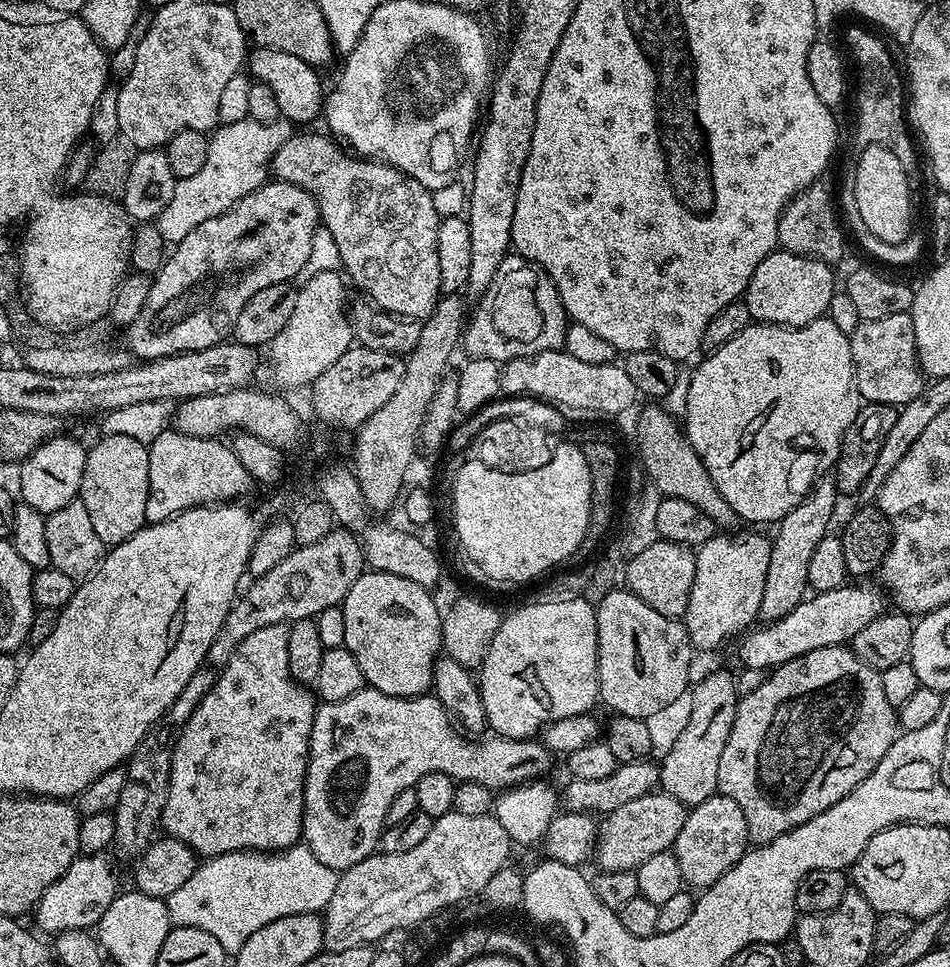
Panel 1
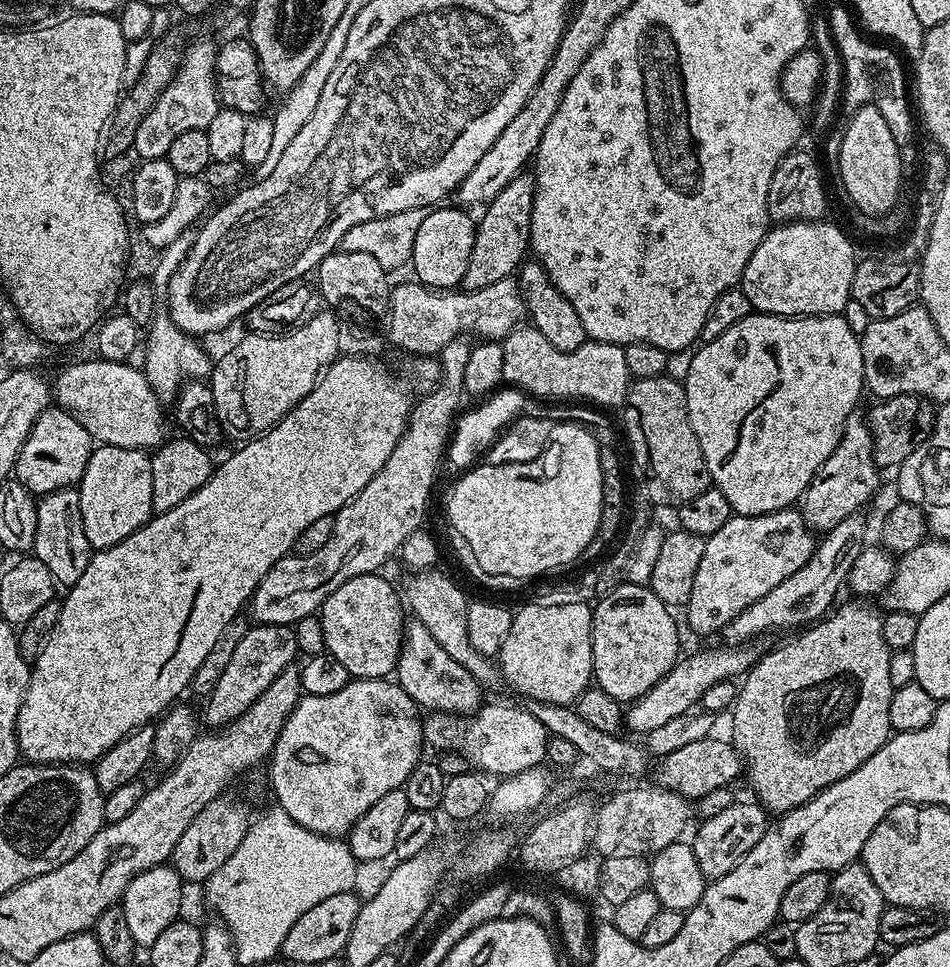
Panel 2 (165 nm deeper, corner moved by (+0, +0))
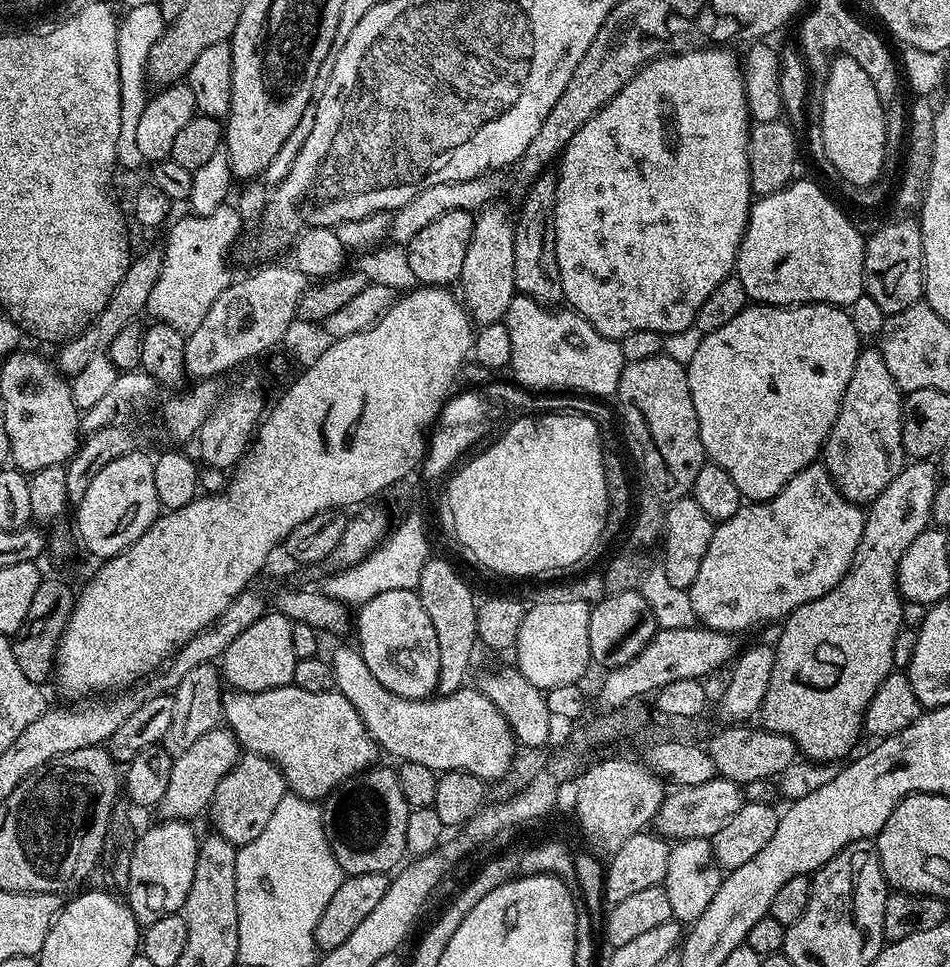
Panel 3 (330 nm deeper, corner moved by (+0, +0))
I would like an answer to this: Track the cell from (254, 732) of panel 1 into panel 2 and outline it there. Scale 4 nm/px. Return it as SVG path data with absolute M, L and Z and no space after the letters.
M256 624L249 627L246 638L238 642L234 655L230 657L230 663L226 665L226 671L222 678L218 678L218 686L214 686L211 696L207 697L208 709L202 712L202 716L209 720L209 725L223 726L238 718L297 659L296 639L292 628L287 624Z

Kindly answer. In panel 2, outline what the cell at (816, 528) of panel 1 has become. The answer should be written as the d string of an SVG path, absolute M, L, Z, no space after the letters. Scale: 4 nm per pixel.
M859 411L852 412L842 430L838 446L834 446L834 454L830 454L830 458L822 462L810 486L804 491L798 511L813 533L823 534L834 530L838 522L861 511L860 507L875 494L876 487L880 484L880 476L881 469L877 468L872 457L872 435L867 419L862 418Z

